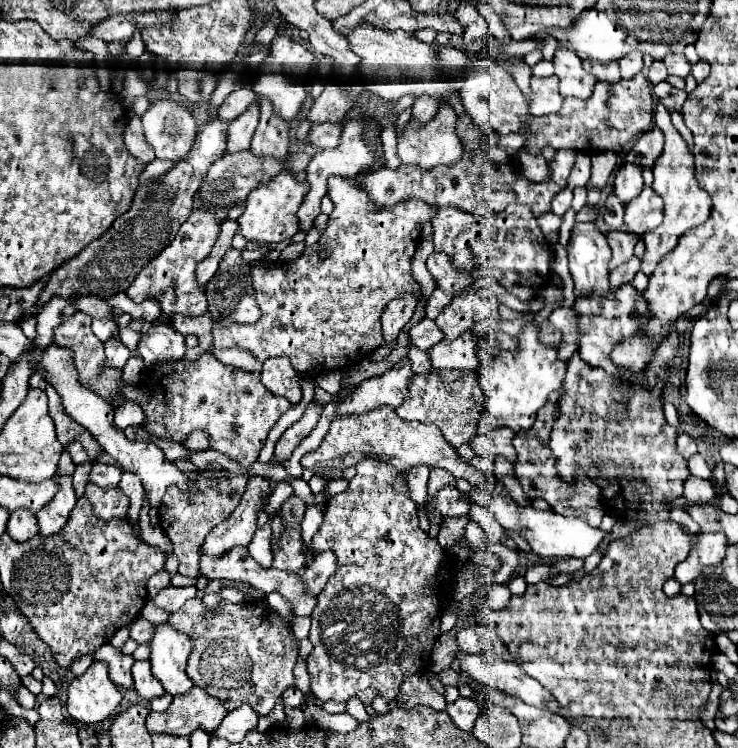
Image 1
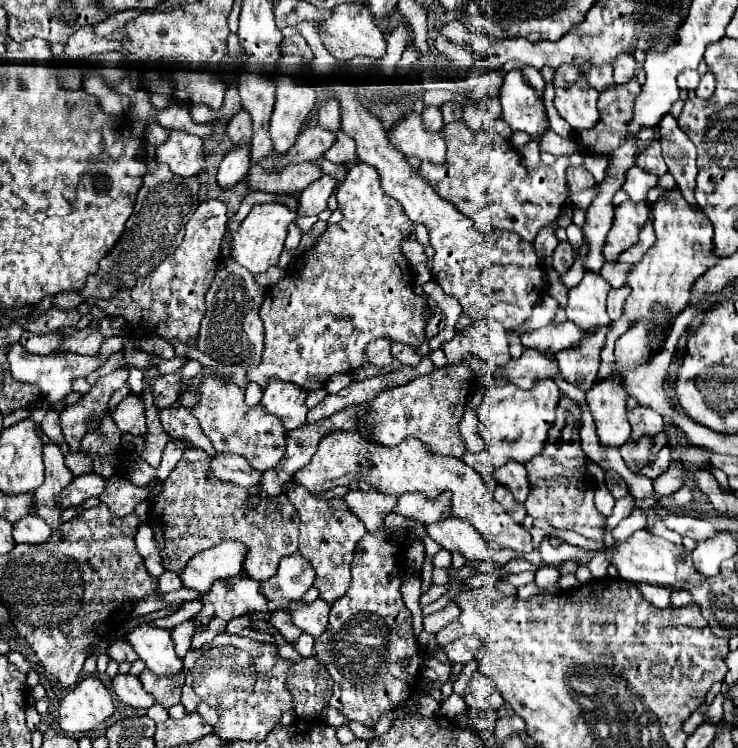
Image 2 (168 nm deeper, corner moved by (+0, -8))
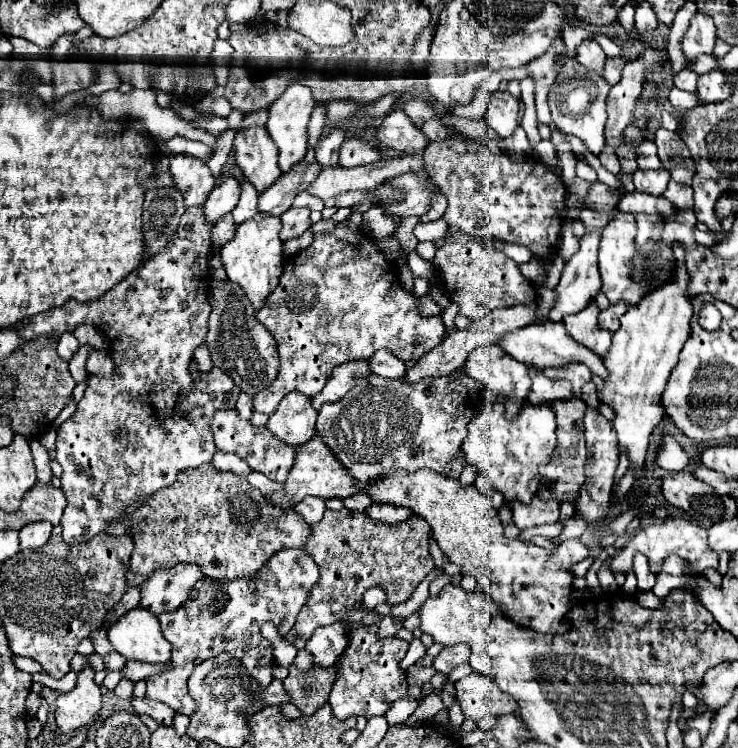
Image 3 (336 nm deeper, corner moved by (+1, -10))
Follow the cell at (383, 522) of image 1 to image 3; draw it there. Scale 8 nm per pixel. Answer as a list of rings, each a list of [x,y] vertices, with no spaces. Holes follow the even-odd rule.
[[[355,604],[347,610],[343,622],[347,624],[347,634],[349,634],[349,646],[343,650],[343,654],[339,656],[337,666],[337,678],[333,684],[333,690],[329,694],[329,704],[333,708],[333,714],[341,720],[349,718],[349,716],[379,716],[385,714],[387,708],[399,700],[407,696],[407,676],[401,670],[399,662],[403,660],[403,656],[407,654],[409,644],[401,638],[379,638],[377,628],[381,624],[381,614],[377,610],[369,610],[365,604]],[[371,614],[373,616],[373,624],[365,626],[363,624],[363,616]]]

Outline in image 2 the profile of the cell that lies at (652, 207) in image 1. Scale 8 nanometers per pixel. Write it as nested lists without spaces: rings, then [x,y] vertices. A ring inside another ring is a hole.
[[[626,200],[616,208],[614,224],[604,242],[604,262],[616,262],[618,254],[638,240],[638,232],[646,224],[648,214],[650,208],[644,202],[634,200]]]

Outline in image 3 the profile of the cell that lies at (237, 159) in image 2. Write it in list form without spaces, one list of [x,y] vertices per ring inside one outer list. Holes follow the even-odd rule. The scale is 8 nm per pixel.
[[[223,176],[223,180],[219,182],[219,186],[213,188],[203,206],[209,222],[215,224],[223,214],[231,212],[239,202],[239,192],[241,192],[239,180],[235,176]]]

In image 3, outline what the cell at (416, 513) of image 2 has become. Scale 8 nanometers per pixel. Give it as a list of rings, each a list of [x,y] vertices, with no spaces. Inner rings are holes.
[[[373,502],[367,510],[365,510],[371,518],[375,520],[381,520],[385,524],[399,524],[399,522],[405,522],[411,518],[411,510],[409,508],[403,508],[403,506],[389,506],[389,504],[377,504]]]

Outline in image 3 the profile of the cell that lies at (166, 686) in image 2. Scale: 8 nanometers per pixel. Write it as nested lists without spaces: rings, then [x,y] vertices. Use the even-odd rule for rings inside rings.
[[[279,550],[273,558],[259,570],[257,578],[249,580],[233,580],[221,582],[213,578],[203,578],[193,588],[193,594],[173,612],[165,612],[159,616],[163,636],[171,642],[173,648],[173,670],[147,678],[147,696],[151,700],[159,700],[169,704],[179,714],[193,712],[193,700],[187,694],[187,680],[193,668],[217,656],[219,652],[231,652],[235,658],[243,660],[243,666],[253,676],[253,690],[261,690],[273,680],[271,664],[273,664],[273,648],[269,640],[265,640],[259,628],[271,620],[277,624],[279,634],[285,636],[309,598],[311,588],[319,580],[319,566],[315,560],[305,554],[305,550]]]

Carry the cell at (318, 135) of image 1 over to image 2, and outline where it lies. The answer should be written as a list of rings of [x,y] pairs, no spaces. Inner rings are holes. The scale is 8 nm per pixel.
[[[340,130],[338,136],[336,136],[336,142],[324,154],[324,158],[330,160],[330,162],[334,162],[334,164],[344,164],[346,168],[350,164],[356,164],[358,162],[358,156],[356,156],[356,144],[354,144],[354,140]]]

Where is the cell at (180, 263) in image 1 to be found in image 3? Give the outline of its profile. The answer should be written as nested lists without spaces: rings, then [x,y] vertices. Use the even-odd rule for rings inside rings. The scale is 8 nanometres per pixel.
[[[201,206],[187,208],[181,216],[173,244],[151,256],[143,266],[135,268],[107,294],[91,302],[77,302],[71,298],[63,306],[27,318],[25,328],[19,332],[25,340],[51,332],[59,338],[63,332],[75,330],[79,324],[93,324],[107,334],[111,356],[117,364],[117,374],[113,376],[87,378],[87,390],[79,400],[77,410],[57,430],[57,462],[63,466],[61,490],[67,498],[67,508],[61,518],[61,536],[67,544],[83,544],[91,540],[105,532],[117,516],[133,514],[133,510],[143,506],[145,498],[151,498],[157,490],[173,484],[181,470],[211,462],[215,444],[209,430],[209,418],[213,416],[213,410],[233,408],[239,396],[239,386],[217,368],[211,368],[211,374],[201,374],[197,386],[193,386],[189,374],[193,350],[203,344],[207,318],[211,314],[211,304],[207,300],[207,284],[211,280],[207,268],[211,230],[213,224],[207,222]]]

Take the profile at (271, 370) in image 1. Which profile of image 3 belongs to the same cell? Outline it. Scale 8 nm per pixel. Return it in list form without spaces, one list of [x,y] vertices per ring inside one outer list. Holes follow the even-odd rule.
[[[293,390],[279,402],[277,410],[269,416],[265,426],[281,440],[297,448],[299,444],[305,444],[313,438],[315,420],[317,410],[311,406],[311,400]]]

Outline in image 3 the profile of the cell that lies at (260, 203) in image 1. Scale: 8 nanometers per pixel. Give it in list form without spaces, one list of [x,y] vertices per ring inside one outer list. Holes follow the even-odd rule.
[[[257,214],[253,220],[247,220],[237,226],[235,236],[221,248],[221,260],[227,268],[227,278],[231,282],[241,284],[241,288],[249,294],[249,300],[257,306],[263,306],[265,298],[277,288],[279,276],[283,274],[283,254],[281,254],[281,218],[261,216]]]

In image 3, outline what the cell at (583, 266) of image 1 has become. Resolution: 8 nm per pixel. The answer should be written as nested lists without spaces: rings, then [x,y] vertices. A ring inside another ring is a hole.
[[[589,302],[589,306],[585,306],[581,312],[565,316],[563,322],[565,322],[565,328],[569,330],[569,336],[573,336],[583,346],[589,346],[589,350],[605,356],[605,352],[609,350],[613,332],[603,330],[597,322],[597,316],[599,316],[597,302]]]

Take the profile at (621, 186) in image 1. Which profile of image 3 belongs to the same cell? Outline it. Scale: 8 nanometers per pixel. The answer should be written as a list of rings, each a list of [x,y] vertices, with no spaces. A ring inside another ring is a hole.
[[[657,168],[657,170],[637,170],[633,174],[633,182],[635,182],[635,190],[637,192],[645,192],[645,194],[653,194],[653,196],[661,196],[667,190],[667,182],[671,180],[669,170],[665,168]]]

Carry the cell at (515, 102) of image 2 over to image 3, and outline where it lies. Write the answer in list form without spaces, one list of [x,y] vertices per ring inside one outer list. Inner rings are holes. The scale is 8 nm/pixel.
[[[493,92],[487,110],[487,124],[499,136],[513,136],[515,128],[519,126],[519,98],[511,96],[509,92]]]

